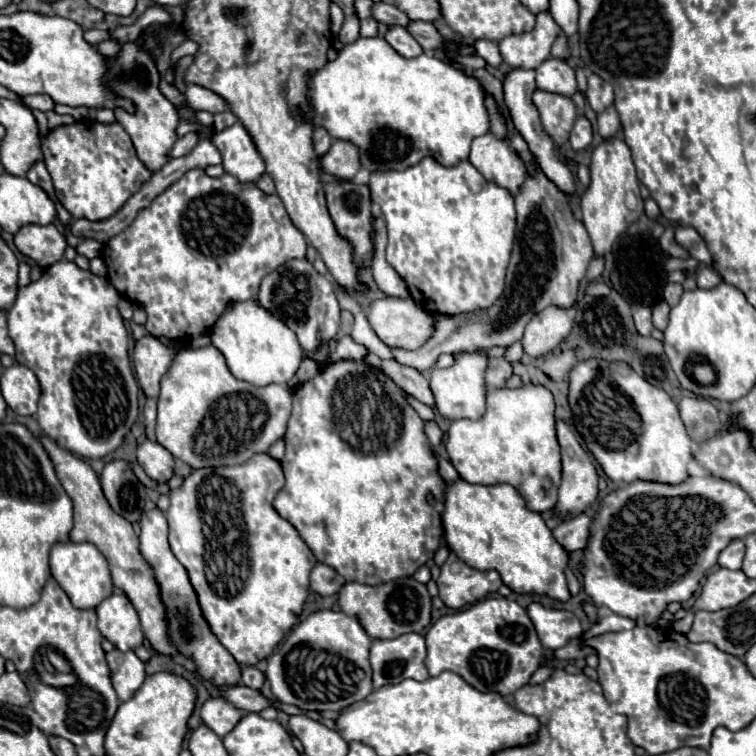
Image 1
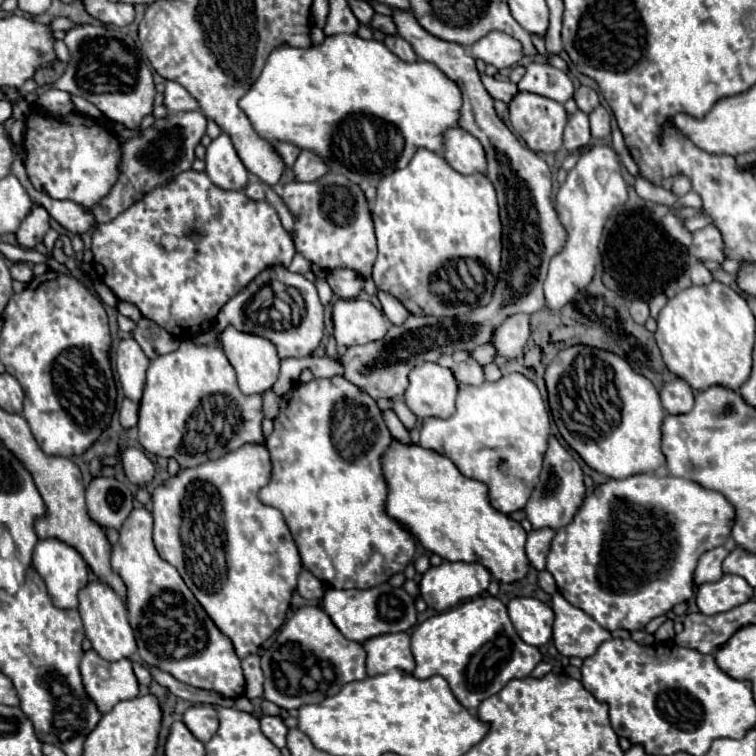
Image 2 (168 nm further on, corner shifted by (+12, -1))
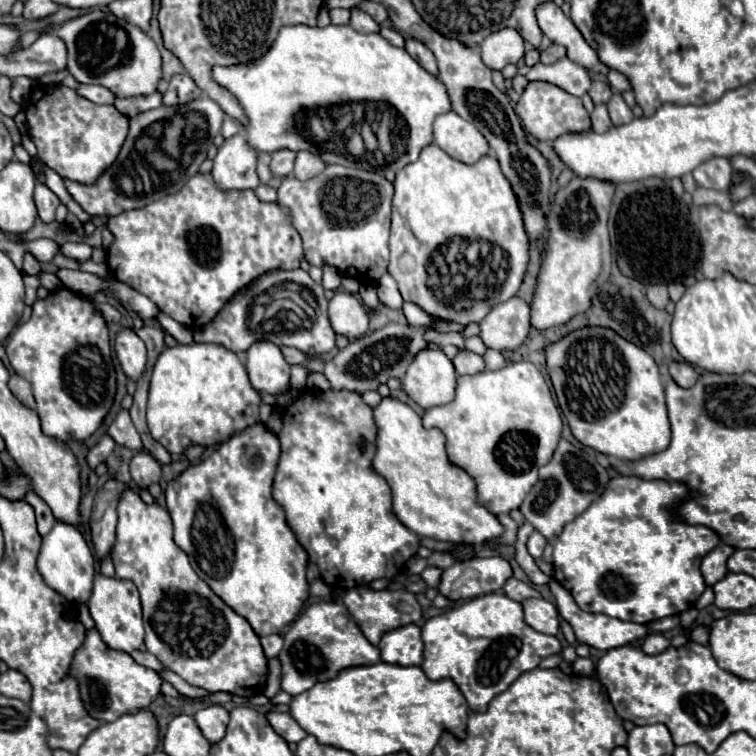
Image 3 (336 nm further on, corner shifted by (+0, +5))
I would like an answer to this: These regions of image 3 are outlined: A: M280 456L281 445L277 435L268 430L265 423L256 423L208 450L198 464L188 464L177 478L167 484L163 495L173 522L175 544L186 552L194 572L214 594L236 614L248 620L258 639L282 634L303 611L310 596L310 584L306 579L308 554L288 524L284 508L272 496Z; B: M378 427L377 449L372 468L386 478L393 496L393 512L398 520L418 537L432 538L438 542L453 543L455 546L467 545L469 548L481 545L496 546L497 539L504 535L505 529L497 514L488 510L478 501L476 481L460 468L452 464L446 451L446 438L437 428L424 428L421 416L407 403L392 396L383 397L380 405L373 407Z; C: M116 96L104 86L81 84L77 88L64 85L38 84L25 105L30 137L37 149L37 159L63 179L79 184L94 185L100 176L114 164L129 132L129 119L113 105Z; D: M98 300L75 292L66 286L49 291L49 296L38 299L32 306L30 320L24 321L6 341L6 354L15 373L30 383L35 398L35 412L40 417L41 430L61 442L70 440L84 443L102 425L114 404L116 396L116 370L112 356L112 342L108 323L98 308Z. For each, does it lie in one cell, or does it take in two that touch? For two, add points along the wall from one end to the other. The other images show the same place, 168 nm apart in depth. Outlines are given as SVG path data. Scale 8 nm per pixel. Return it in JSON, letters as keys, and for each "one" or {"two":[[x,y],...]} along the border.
{"A":"one","B":"one","C":{"two":[[75,88],[79,95],[95,103],[112,105]]},"D":"one"}

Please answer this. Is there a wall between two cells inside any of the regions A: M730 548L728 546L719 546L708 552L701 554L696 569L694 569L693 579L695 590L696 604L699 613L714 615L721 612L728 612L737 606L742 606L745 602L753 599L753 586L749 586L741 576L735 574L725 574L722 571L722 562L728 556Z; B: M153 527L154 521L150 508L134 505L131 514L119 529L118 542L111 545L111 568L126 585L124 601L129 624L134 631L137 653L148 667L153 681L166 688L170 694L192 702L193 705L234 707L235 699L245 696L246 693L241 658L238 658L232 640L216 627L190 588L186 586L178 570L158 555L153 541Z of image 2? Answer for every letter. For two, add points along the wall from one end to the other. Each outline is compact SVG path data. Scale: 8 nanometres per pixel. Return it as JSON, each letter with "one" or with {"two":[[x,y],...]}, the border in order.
{"A":{"two":[[724,574],[715,581],[704,582],[696,588]]},"B":{"two":[[148,667],[159,667],[183,683],[216,691],[225,697],[234,699]]}}

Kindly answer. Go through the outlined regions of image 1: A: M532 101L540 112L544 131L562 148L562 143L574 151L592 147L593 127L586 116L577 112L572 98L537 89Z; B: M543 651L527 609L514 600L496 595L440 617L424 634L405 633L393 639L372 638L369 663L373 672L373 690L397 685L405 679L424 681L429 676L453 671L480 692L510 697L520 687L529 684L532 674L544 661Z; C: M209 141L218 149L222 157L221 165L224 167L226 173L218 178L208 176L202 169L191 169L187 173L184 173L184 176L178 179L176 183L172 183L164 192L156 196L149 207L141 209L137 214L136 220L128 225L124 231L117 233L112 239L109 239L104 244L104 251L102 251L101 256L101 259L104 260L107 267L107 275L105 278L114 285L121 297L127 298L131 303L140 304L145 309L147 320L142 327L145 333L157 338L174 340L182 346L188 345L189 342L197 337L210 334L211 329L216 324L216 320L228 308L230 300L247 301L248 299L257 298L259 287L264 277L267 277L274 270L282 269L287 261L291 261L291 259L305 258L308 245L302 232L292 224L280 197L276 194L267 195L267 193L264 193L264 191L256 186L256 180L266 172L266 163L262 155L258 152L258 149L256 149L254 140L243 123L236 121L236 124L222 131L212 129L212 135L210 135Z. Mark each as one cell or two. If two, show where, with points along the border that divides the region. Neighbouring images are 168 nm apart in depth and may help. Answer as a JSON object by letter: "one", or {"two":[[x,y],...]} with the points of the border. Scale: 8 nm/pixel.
{"A":{"two":[[579,114],[569,132],[568,144]]},"B":{"two":[[424,634],[426,648],[424,661],[429,675]]},"C":{"two":[[226,173],[229,172],[243,182],[254,183]]}}

